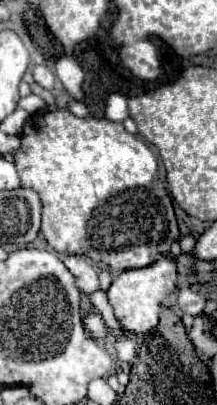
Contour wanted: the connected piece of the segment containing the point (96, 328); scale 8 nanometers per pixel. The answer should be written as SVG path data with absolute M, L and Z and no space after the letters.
M89 314L87 318L83 318L83 322L85 322L85 326L93 338L101 340L105 336L105 322L99 314Z

